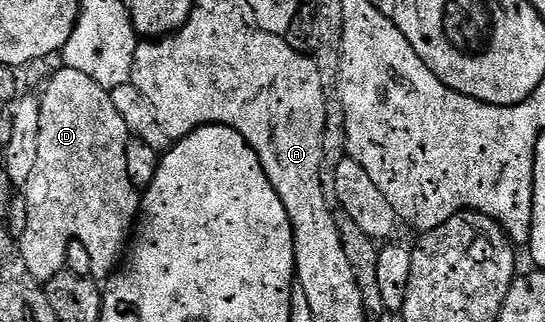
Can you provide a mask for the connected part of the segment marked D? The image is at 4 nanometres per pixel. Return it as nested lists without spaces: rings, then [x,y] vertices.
[[[64,66],[58,67],[59,70],[49,80],[49,85],[45,88],[45,93],[40,93],[39,99],[41,109],[39,110],[39,159],[35,161],[35,170],[31,170],[31,178],[23,185],[23,193],[27,200],[28,223],[27,230],[24,231],[19,241],[23,252],[24,261],[27,262],[27,270],[34,275],[40,282],[55,278],[65,268],[65,259],[67,258],[67,246],[72,240],[83,242],[91,254],[91,266],[93,267],[93,276],[98,281],[108,281],[109,277],[117,271],[126,255],[127,249],[131,244],[131,237],[135,232],[135,225],[139,219],[141,211],[142,193],[133,185],[131,178],[127,174],[127,146],[131,139],[127,130],[127,122],[123,122],[123,117],[119,115],[119,110],[115,110],[110,89],[99,86],[99,82],[94,82],[92,78],[87,78],[87,74],[79,74],[79,70],[71,70]]]

